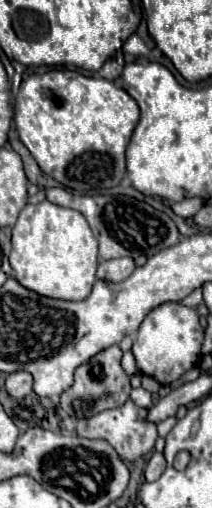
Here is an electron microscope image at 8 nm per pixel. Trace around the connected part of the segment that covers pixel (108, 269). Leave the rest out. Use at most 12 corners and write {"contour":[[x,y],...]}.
{"contour":[[131,257],[101,261],[97,277],[127,279],[133,273]]}

